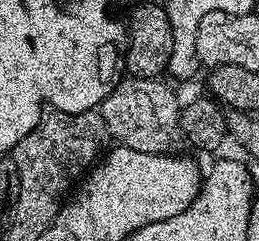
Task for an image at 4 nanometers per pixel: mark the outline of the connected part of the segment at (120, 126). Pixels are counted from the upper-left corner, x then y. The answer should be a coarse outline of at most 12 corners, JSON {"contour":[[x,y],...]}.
{"contour":[[119,79],[100,111],[124,148],[170,154],[180,103],[161,79]]}

